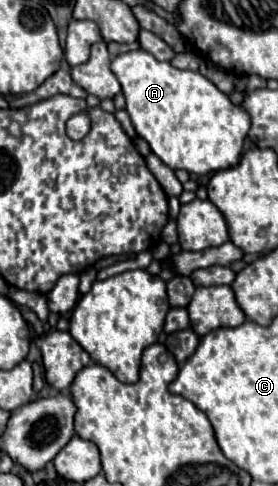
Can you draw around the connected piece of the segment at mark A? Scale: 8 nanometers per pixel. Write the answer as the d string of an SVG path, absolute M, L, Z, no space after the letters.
M142 49L120 53L112 59L110 69L122 85L126 111L136 133L170 169L206 175L234 167L240 161L250 117L242 107L232 105L228 95L202 73L176 69L168 61L158 61Z

